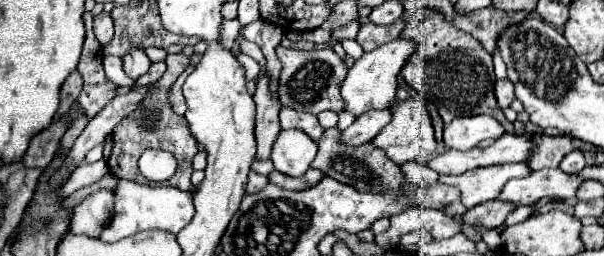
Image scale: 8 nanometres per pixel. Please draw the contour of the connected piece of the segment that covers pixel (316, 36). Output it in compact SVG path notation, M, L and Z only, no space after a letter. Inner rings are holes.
M321 27L315 30L302 32L302 38L316 44L326 45L331 40L331 32L322 29Z

